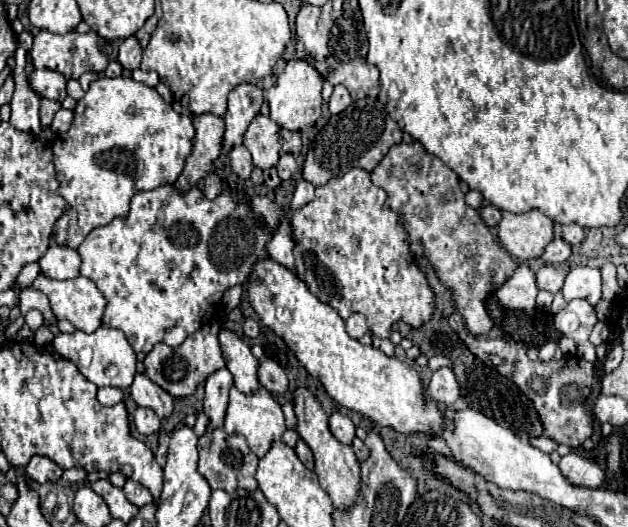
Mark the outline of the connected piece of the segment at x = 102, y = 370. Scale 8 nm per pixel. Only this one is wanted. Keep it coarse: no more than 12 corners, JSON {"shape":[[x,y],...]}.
{"shape":[[122,330],[58,334],[52,344],[98,388],[128,388],[136,352]]}

